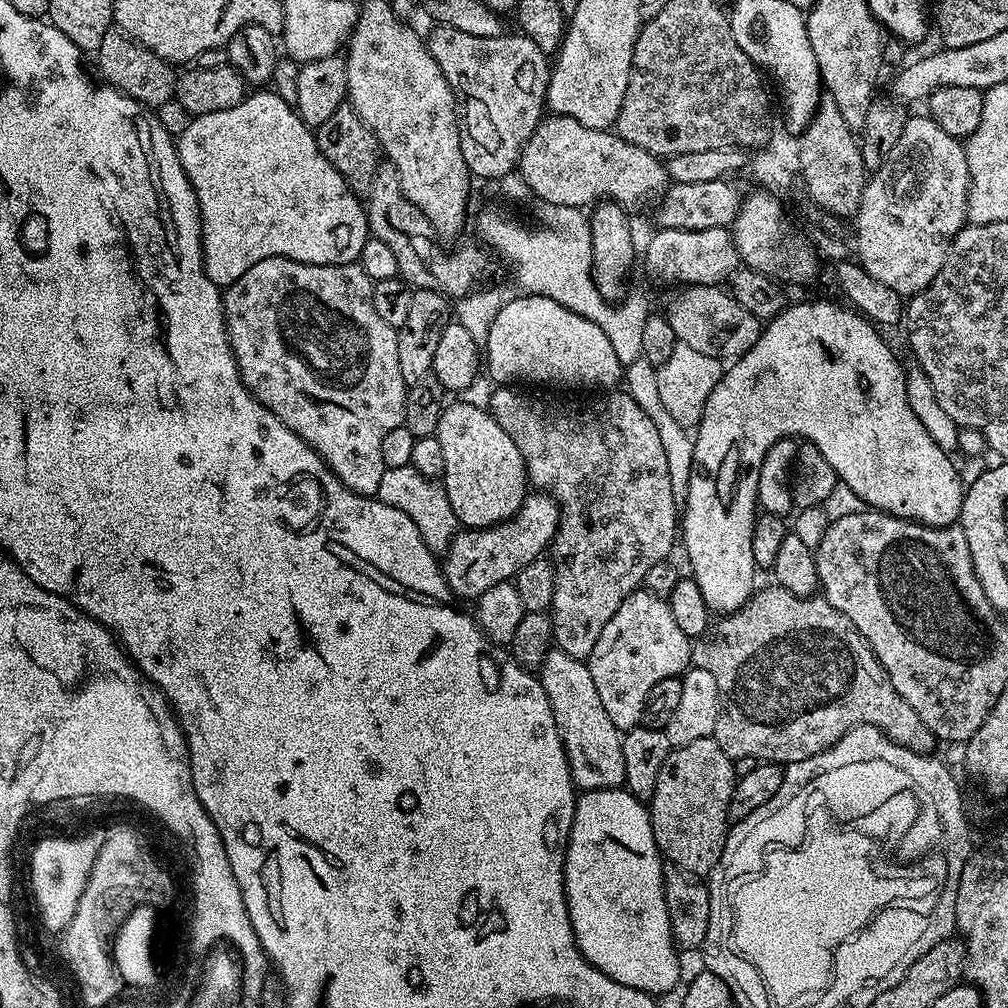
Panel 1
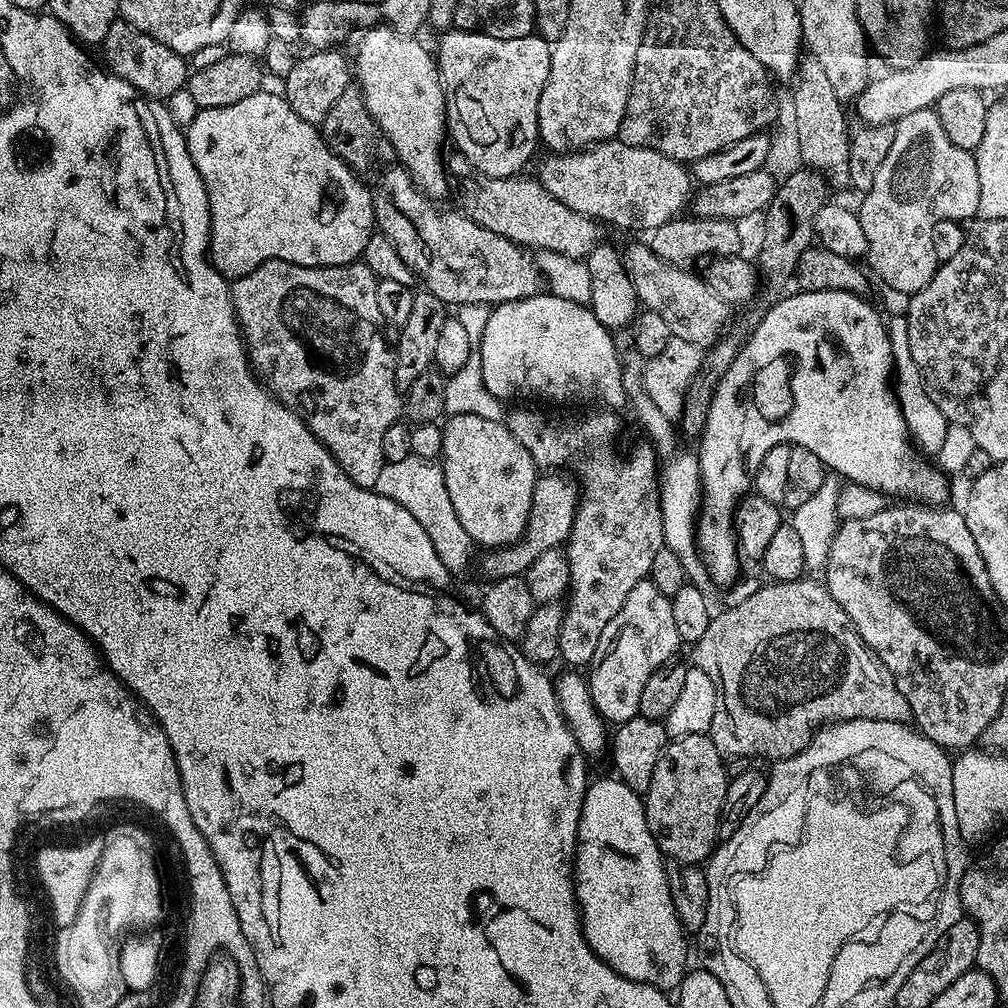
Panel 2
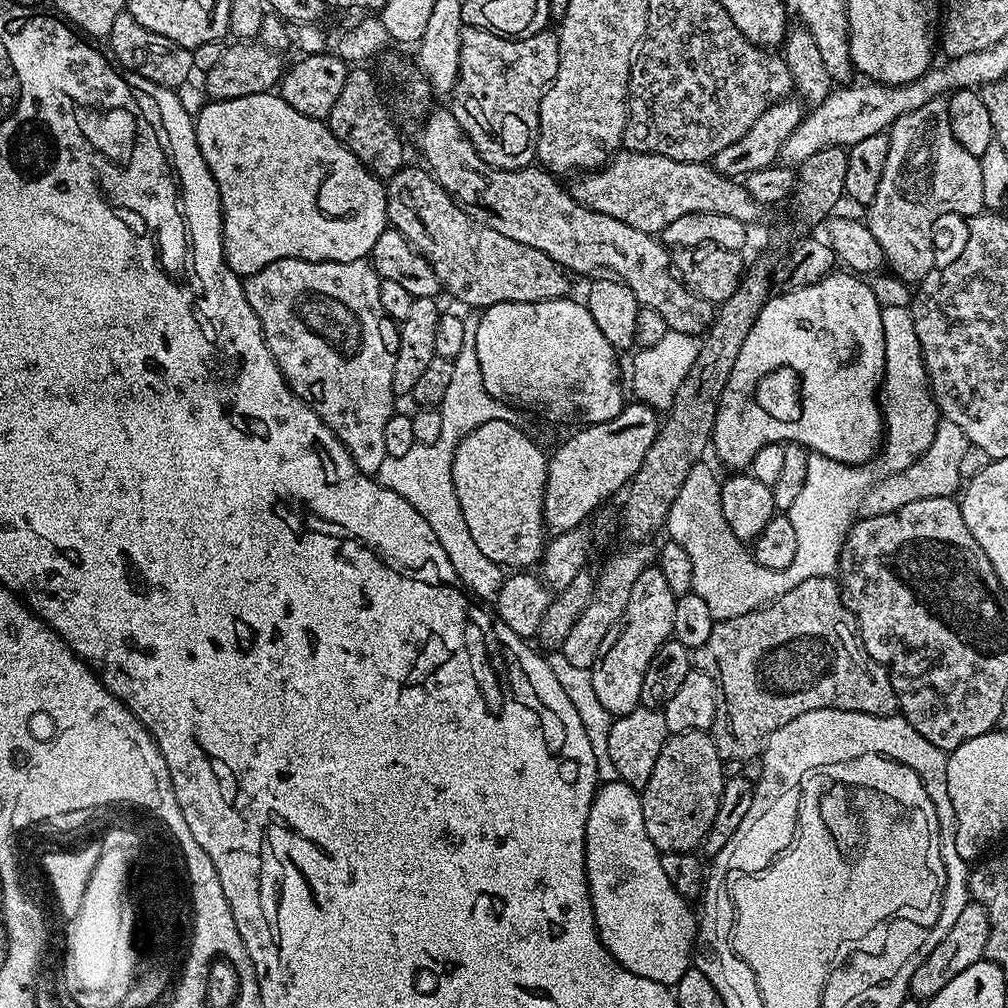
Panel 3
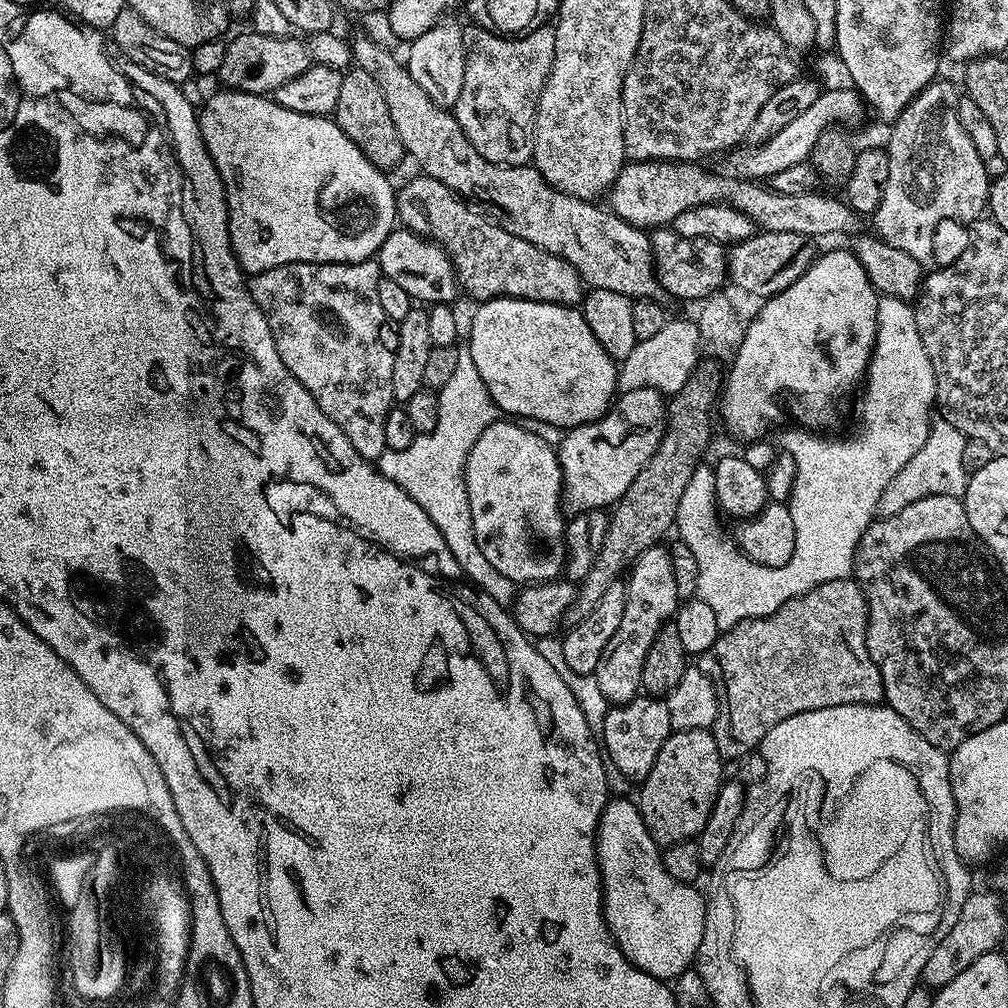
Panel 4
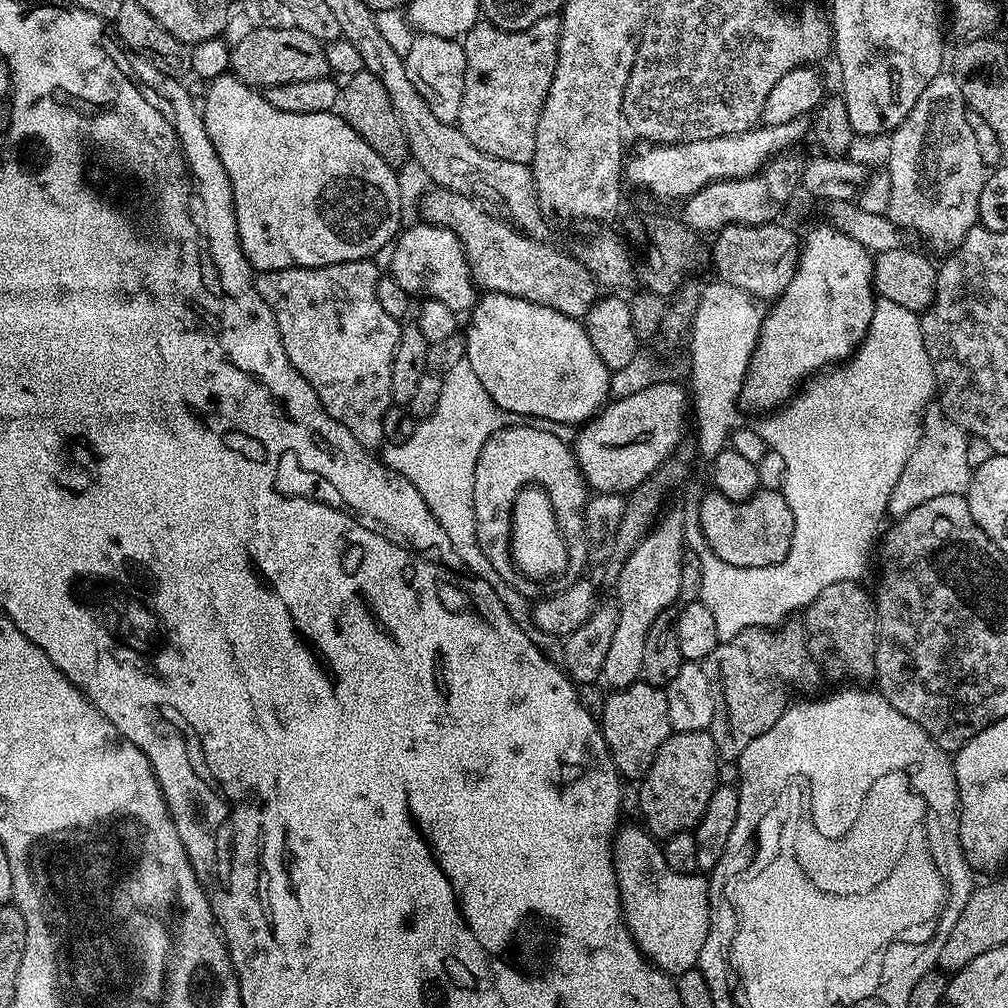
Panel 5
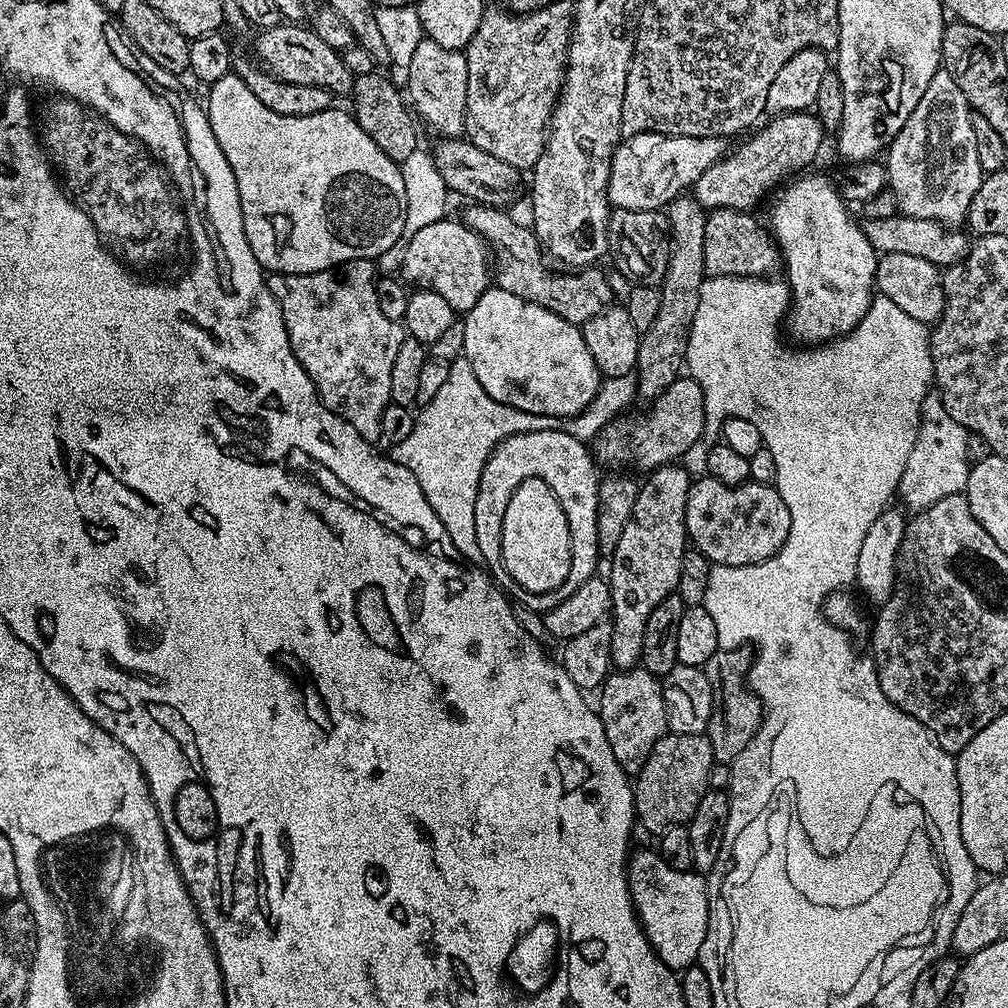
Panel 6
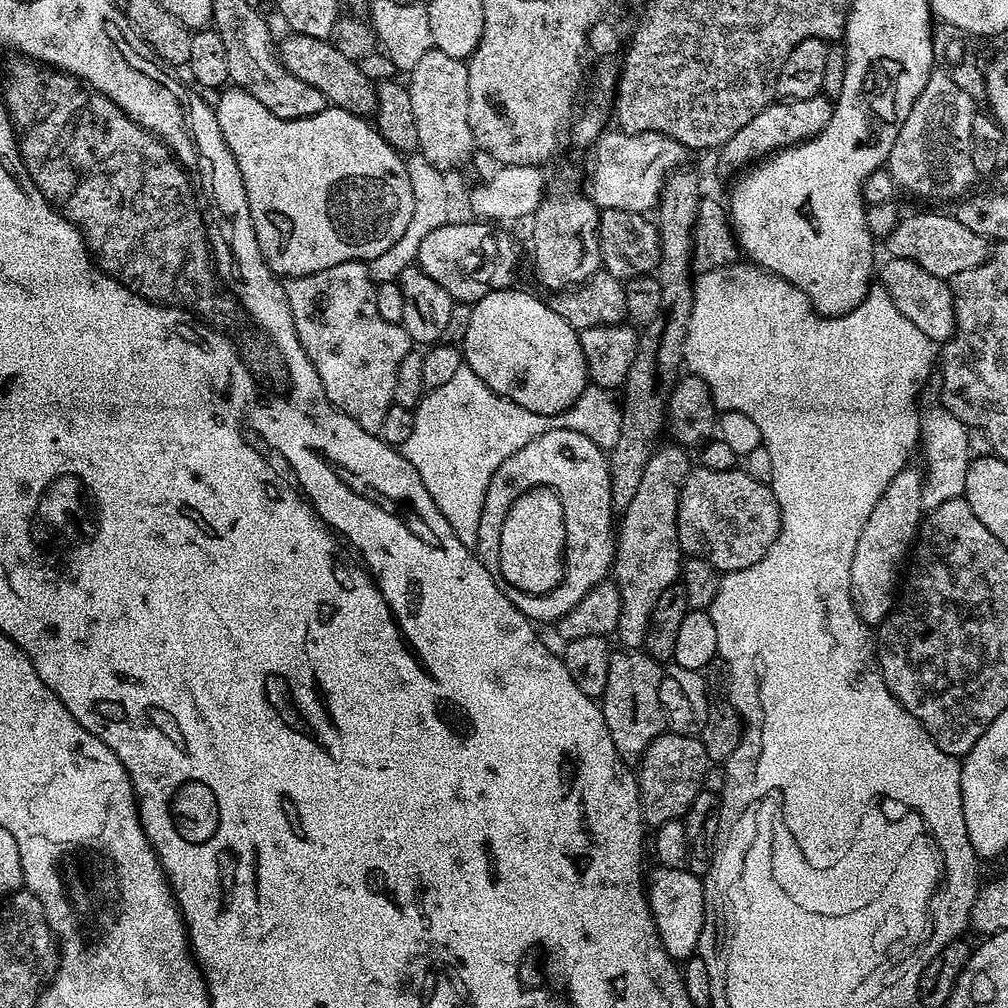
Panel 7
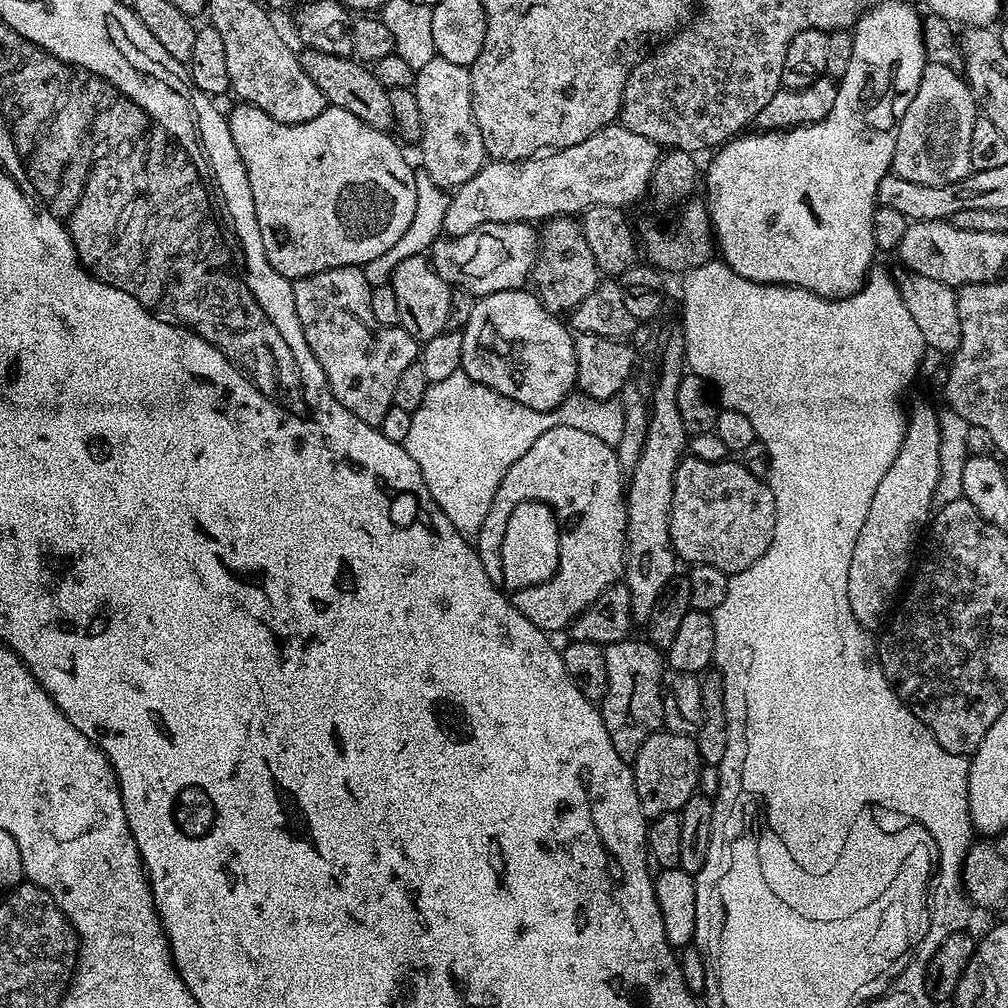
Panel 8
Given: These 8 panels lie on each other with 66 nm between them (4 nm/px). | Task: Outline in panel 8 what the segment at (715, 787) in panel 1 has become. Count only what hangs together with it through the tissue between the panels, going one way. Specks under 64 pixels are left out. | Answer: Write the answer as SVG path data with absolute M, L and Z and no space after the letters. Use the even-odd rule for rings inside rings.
M661 730L646 738L631 765L645 817L655 818L684 808L688 799L697 795L701 767L700 751L693 737Z

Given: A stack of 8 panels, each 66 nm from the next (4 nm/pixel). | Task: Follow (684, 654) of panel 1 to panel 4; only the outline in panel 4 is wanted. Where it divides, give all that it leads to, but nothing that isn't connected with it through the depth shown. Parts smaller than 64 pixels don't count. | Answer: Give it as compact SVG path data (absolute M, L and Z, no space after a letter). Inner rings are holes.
M664 546L648 548L627 573L622 623L618 625L618 630L614 630L614 638L606 642L606 650L602 650L594 673L609 705L624 704L641 691L640 679L646 654L660 628L675 617L680 603L678 586L674 586L671 551Z

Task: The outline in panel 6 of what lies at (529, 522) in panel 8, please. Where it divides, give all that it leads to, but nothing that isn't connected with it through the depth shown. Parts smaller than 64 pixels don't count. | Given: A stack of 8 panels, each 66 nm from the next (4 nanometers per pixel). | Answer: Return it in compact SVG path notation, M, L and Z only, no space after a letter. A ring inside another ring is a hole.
M526 478L526 482L522 482L518 490L514 490L506 506L506 514L502 518L502 562L506 574L510 574L510 578L514 578L518 586L522 586L522 590L530 590L534 594L562 588L569 583L568 575L574 567L570 554L570 526L566 526L566 514L562 510L560 499L542 478Z

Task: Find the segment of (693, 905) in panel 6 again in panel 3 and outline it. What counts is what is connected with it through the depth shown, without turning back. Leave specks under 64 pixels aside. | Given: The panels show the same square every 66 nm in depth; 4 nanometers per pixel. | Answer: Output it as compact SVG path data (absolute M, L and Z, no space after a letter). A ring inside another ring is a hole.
M621 779L600 784L590 806L590 814L586 818L584 839L586 878L596 932L602 946L606 946L608 953L623 968L630 970L630 974L638 974L638 978L650 978L650 982L675 986L693 963L698 916L692 913L692 908L688 905L691 903L685 896L674 890L670 878L666 878L666 870L662 870L660 861L661 855L650 834L646 834L640 792Z

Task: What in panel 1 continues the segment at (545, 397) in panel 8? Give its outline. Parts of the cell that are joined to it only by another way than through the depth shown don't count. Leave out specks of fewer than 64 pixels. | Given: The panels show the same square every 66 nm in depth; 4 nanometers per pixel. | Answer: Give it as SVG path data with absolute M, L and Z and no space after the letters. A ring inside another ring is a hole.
M520 294L517 297L517 300L509 299L498 310L488 331L486 372L497 385L565 384L568 388L612 390L621 383L621 353L612 345L607 332L601 330L594 322L590 322L590 318L586 318L582 314L574 314L574 310L566 310L566 306L545 296Z

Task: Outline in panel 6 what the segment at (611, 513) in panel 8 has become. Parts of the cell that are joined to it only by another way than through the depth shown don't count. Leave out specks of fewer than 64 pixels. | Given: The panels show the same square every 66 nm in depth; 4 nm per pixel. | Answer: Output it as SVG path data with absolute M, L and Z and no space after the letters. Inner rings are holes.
M534 430L514 434L502 441L490 454L482 470L478 502L474 502L478 550L482 550L483 567L488 575L516 604L525 604L527 608L543 614L558 606L558 602L570 598L572 588L565 586L534 594L530 590L522 590L522 586L518 586L518 582L514 582L514 578L506 574L502 562L502 518L514 490L518 490L518 486L526 482L526 478L542 478L548 483L550 490L554 490L554 494L560 499L560 505L566 514L566 526L570 526L570 554L573 561L585 560L592 564L601 559L596 542L596 513L600 506L600 499L596 497L600 489L596 468L598 469L598 464L589 445L558 430Z

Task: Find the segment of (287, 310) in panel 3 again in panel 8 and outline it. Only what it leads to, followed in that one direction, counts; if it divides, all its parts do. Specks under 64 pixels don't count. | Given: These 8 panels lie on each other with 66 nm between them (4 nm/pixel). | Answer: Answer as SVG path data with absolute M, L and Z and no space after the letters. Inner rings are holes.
M363 267L331 268L295 281L292 289L298 322L302 322L302 334L306 334L306 346L310 346L314 358L318 358L318 366L322 366L326 374L334 398L338 398L350 414L362 418L362 422L379 426L382 418L386 418L386 410L392 408L394 389L398 387L398 378L402 378L402 370L417 363L421 345L406 329L391 328L374 318L374 310L370 310L373 287L364 277Z

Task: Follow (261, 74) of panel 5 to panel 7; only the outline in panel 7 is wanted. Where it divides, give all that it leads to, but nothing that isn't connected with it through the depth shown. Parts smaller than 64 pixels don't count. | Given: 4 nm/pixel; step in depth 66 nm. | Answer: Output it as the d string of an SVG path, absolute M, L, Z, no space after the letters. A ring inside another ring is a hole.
M288 34L285 35L285 37L284 41L279 41L278 55L280 61L286 66L286 70L288 70L290 74L294 74L294 78L302 78L302 82L314 86L314 90L322 90L325 101L333 108L341 108L347 112L353 112L356 116L363 116L365 118L373 115L374 81L370 78L366 78L366 74L362 74L362 70L357 61L346 58L345 55L328 40L310 38L306 34Z

